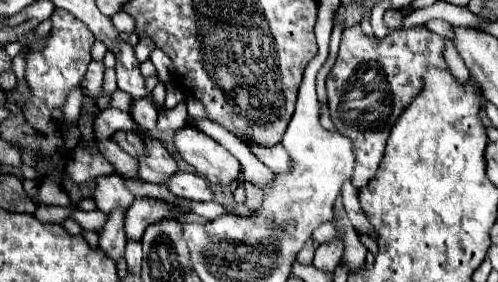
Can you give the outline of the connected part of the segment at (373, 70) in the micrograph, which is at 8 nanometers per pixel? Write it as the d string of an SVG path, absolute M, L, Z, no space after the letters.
M416 26L412 32L392 32L384 40L368 38L362 32L344 32L340 42L340 52L336 58L336 64L332 72L326 78L328 88L328 106L330 106L330 118L336 126L336 130L350 138L352 150L356 156L356 166L352 174L352 186L362 188L370 178L376 174L376 168L382 160L386 140L390 136L392 126L400 118L400 114L410 106L410 102L422 92L424 88L424 72L426 68L436 66L446 70L444 60L444 38L426 30L424 26Z

